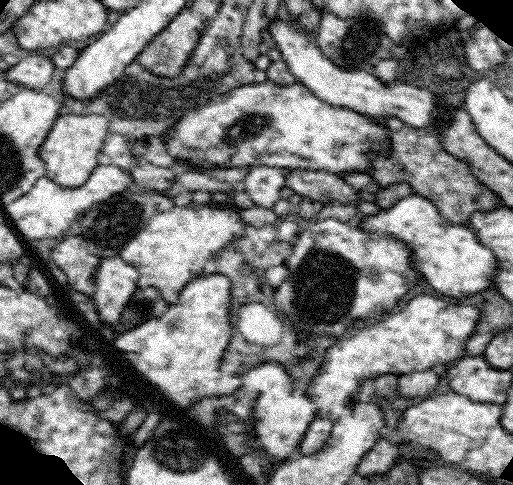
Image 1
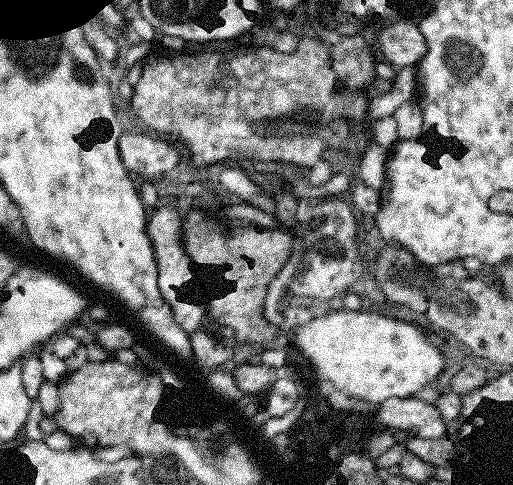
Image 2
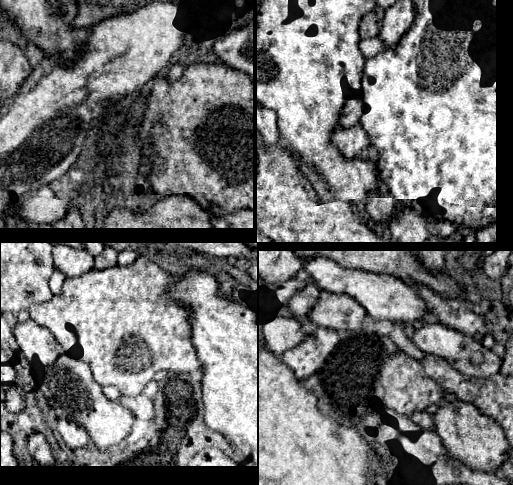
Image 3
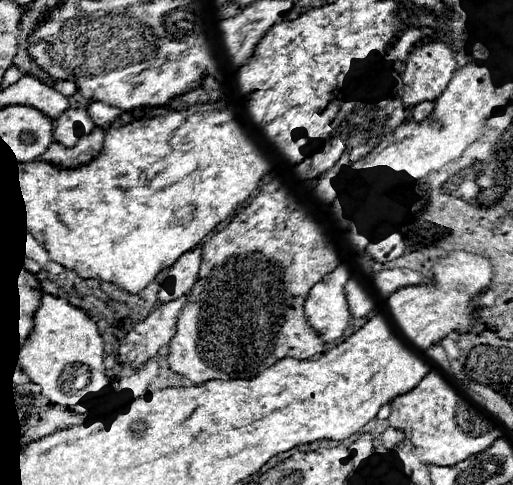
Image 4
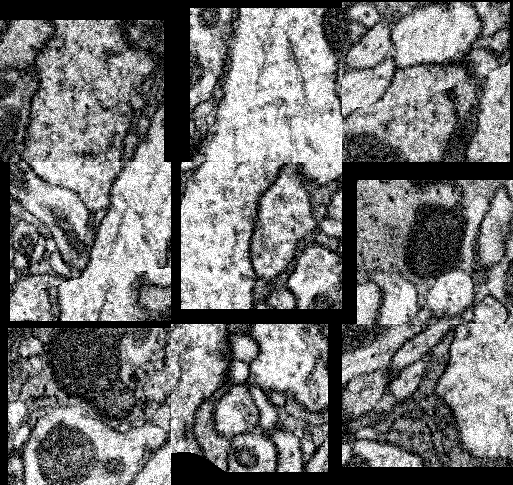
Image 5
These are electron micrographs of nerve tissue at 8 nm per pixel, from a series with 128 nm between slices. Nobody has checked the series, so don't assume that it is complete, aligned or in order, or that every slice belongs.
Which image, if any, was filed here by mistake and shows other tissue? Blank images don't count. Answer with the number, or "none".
1

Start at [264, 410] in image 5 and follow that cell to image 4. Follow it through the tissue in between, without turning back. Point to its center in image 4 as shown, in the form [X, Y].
[106, 114]

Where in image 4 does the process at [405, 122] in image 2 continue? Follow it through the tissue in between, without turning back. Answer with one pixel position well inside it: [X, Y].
[28, 89]

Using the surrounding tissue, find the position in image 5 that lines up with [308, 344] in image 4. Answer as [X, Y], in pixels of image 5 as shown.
[158, 275]

